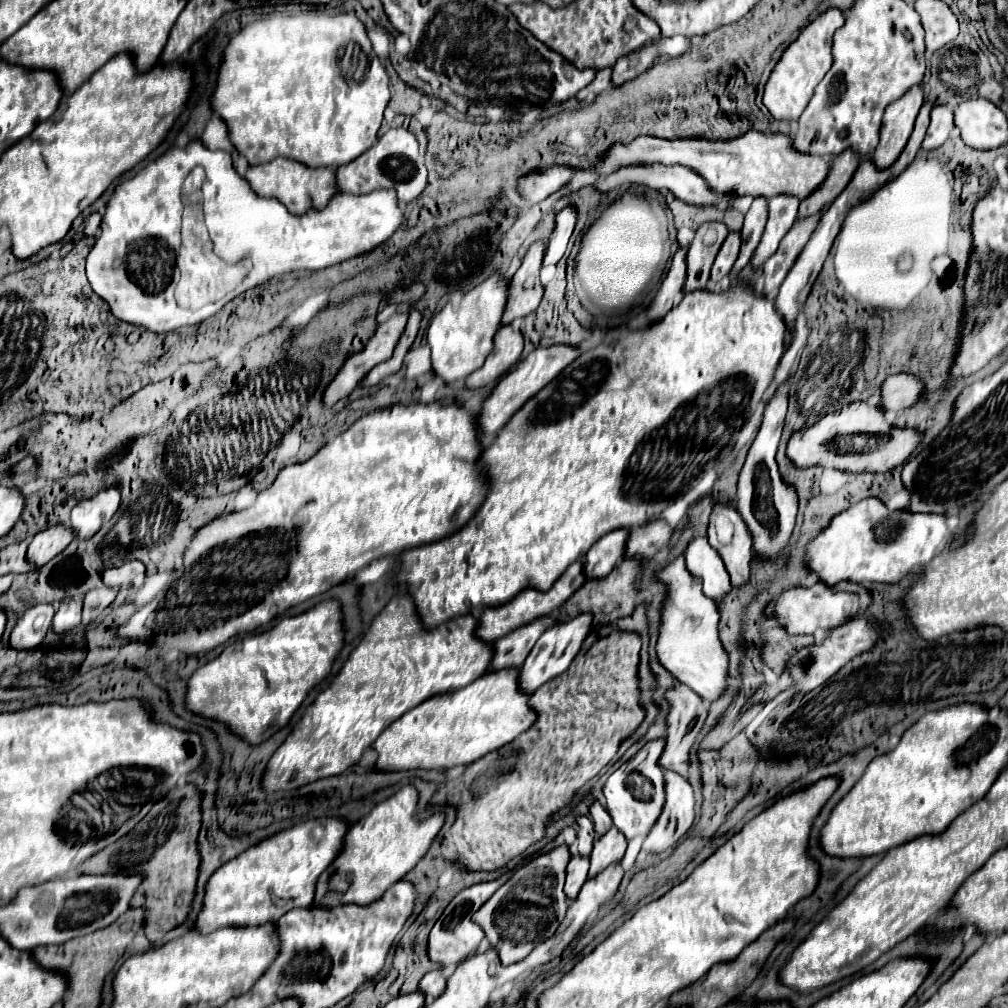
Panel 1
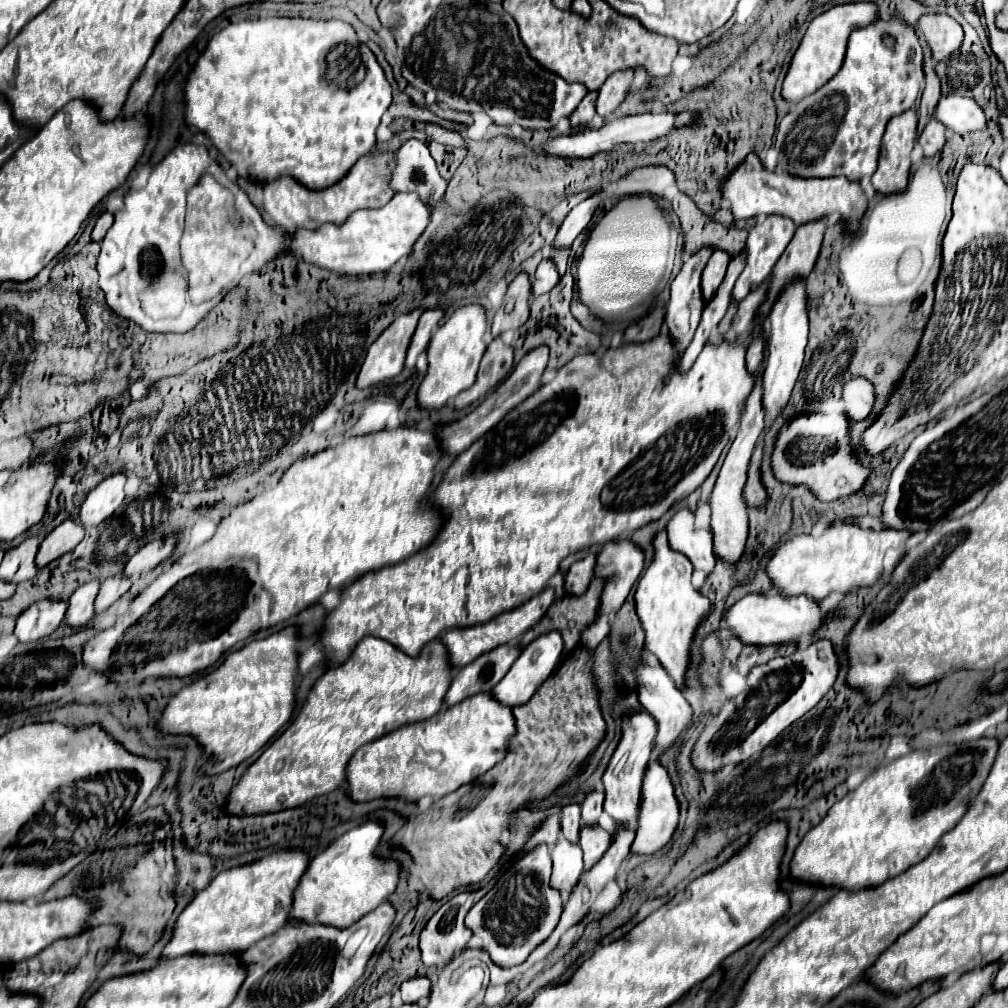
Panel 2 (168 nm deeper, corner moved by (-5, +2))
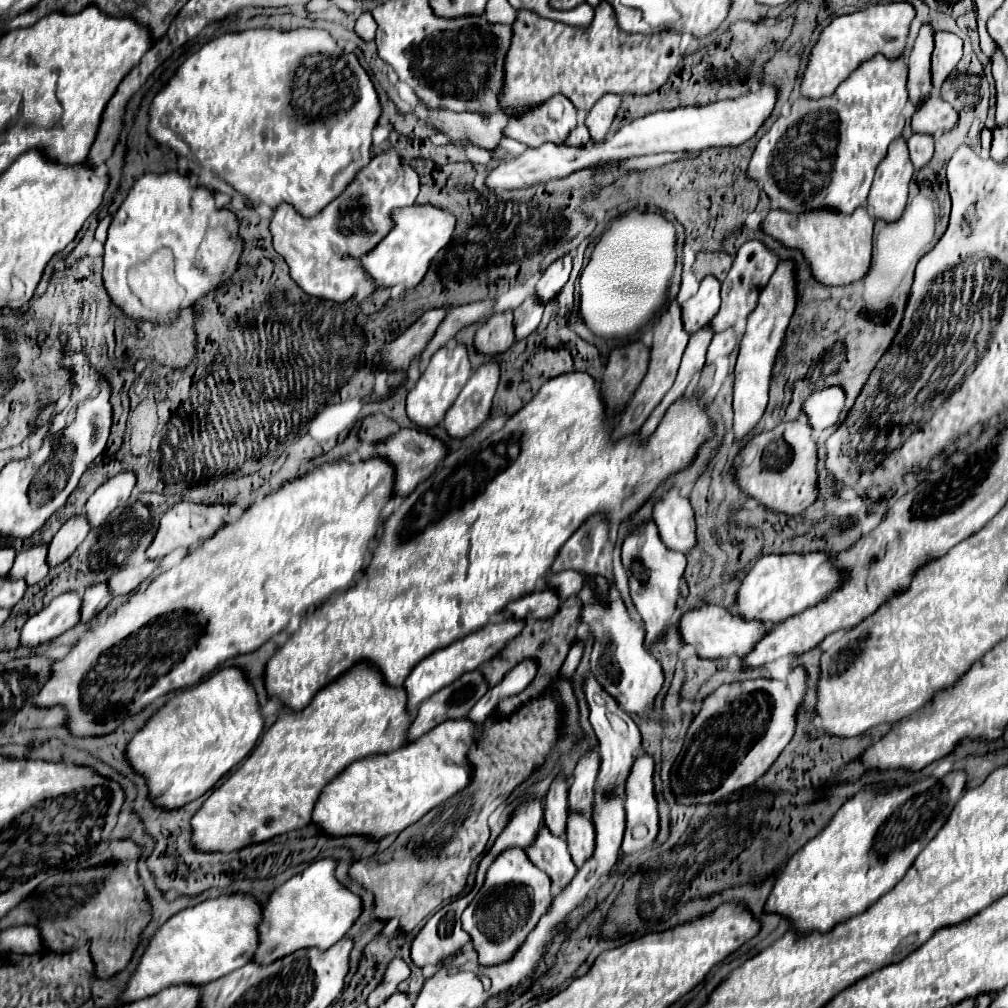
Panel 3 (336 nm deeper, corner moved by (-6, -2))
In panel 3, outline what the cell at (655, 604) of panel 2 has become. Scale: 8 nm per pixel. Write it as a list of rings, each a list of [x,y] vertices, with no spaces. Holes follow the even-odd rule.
[[[651,521],[627,533],[621,547],[621,561],[623,561],[623,567],[629,571],[631,599],[639,617],[643,619],[645,643],[649,647],[651,643],[661,639],[667,625],[667,617],[673,615],[675,611],[675,599],[679,597],[679,583],[681,583],[687,561],[683,553],[671,551],[663,545],[657,533],[657,527]]]

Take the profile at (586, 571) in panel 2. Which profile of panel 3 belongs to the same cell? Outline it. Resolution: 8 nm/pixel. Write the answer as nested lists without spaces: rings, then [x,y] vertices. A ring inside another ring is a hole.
[[[545,589],[541,593],[531,593],[519,601],[513,601],[507,605],[507,613],[511,617],[523,617],[523,619],[547,619],[557,613],[559,607],[559,595],[553,589]]]

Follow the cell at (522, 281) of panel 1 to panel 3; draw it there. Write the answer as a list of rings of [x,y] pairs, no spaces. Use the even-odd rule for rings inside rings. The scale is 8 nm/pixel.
[[[505,311],[505,313],[495,313],[485,323],[481,323],[481,327],[475,333],[473,345],[479,353],[495,355],[507,351],[513,345],[513,341],[515,341],[513,311]]]

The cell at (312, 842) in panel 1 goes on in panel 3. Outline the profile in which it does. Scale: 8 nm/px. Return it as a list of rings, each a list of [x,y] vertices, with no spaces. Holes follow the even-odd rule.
[[[223,895],[173,915],[149,939],[137,969],[133,971],[117,1005],[151,997],[171,985],[205,985],[247,965],[257,949],[257,925],[261,907],[253,897]]]

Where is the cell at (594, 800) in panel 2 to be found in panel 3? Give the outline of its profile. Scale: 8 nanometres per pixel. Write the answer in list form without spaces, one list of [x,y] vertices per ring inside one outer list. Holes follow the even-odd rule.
[[[587,751],[573,771],[573,783],[569,787],[569,807],[591,813],[595,797],[595,779],[599,771],[597,751]]]

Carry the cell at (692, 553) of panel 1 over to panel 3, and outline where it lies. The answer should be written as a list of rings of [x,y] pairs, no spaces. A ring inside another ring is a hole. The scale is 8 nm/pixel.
[[[675,487],[665,491],[653,505],[653,523],[661,541],[679,553],[689,553],[695,547],[695,519],[689,499],[683,499]]]

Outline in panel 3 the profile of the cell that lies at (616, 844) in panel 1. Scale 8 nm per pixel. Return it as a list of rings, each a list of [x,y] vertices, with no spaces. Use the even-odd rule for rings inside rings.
[[[569,809],[565,837],[569,843],[569,853],[573,863],[581,867],[595,849],[595,829],[593,829],[591,817],[587,813],[577,813]]]

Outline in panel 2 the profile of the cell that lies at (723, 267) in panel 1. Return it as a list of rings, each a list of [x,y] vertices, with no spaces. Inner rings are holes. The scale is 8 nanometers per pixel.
[[[712,253],[708,265],[702,273],[702,293],[704,293],[706,301],[710,301],[710,297],[716,293],[718,285],[722,283],[728,263],[730,263],[730,257],[726,257],[726,253]]]

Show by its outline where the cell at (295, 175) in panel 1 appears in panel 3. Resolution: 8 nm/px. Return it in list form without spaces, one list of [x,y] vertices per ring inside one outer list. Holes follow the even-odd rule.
[[[379,153],[375,155],[369,165],[359,169],[355,179],[349,183],[349,187],[333,199],[321,213],[317,213],[311,219],[301,217],[291,205],[279,205],[275,209],[273,221],[271,221],[271,233],[273,233],[273,249],[285,259],[289,265],[291,279],[311,297],[329,299],[335,303],[349,301],[357,295],[357,287],[363,281],[371,281],[371,277],[365,273],[361,265],[363,253],[369,253],[389,231],[391,231],[391,213],[393,209],[413,205],[419,195],[419,177],[415,169],[407,163],[403,163],[395,153]]]

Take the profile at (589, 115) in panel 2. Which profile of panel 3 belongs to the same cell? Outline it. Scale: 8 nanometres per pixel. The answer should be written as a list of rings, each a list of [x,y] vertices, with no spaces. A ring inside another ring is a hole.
[[[579,121],[577,129],[565,139],[565,143],[571,145],[571,147],[583,147],[583,145],[589,143],[589,131],[587,131],[587,127],[583,125],[583,121]]]

